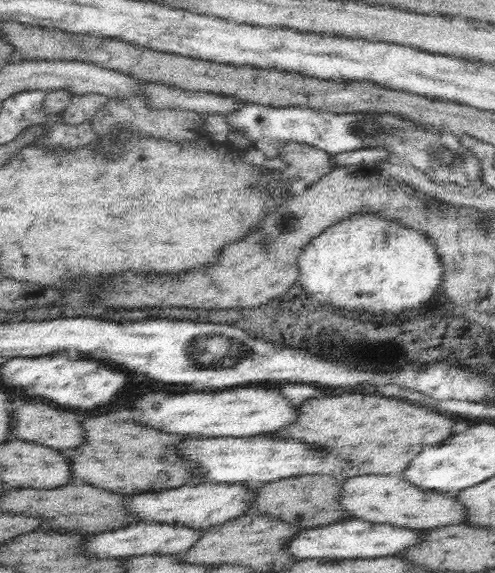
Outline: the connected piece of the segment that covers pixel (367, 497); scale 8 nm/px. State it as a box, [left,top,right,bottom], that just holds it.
[337,475,462,529]

